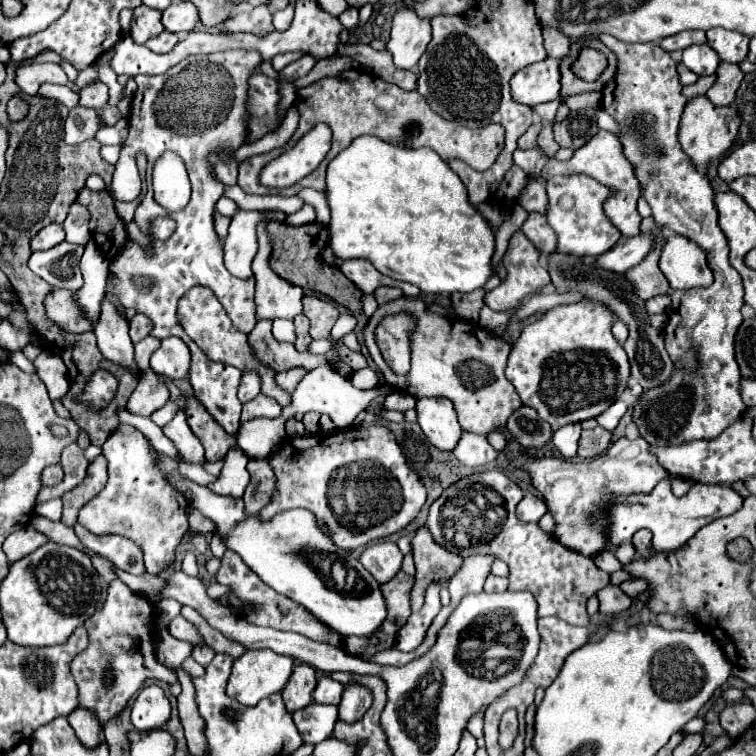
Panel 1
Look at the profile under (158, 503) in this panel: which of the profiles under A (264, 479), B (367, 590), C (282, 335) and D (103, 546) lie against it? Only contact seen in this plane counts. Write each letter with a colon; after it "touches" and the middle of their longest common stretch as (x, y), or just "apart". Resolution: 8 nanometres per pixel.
A: apart
B: touches (169, 482)
C: apart
D: touches (119, 535)

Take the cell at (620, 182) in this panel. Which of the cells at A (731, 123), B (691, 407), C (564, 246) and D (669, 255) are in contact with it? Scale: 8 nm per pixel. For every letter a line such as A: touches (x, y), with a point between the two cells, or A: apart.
A: apart
B: touches (629, 162)
C: touches (605, 200)
D: apart

